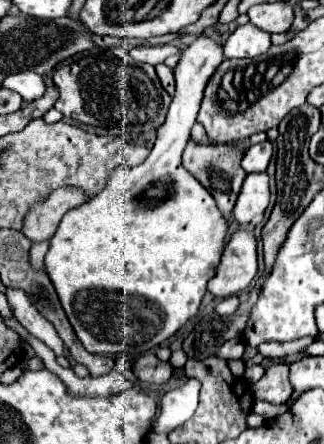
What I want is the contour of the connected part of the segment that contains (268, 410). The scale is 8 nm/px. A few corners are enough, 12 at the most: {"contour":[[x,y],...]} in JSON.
{"contour":[[254,402],[252,412],[272,420],[288,410],[288,404]]}

